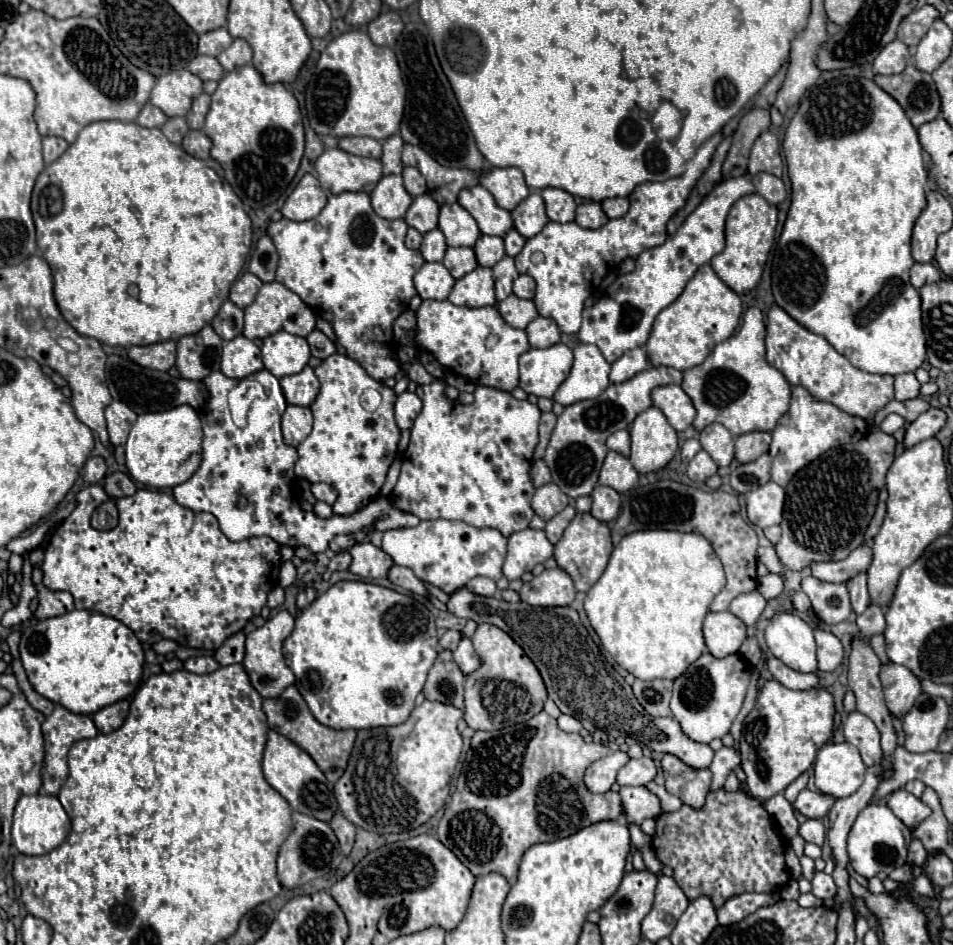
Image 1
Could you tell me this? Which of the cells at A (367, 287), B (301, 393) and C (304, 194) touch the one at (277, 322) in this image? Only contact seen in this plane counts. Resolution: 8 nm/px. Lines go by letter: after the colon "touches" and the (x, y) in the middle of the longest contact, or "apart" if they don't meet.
A: touches (297, 294)
B: apart
C: apart

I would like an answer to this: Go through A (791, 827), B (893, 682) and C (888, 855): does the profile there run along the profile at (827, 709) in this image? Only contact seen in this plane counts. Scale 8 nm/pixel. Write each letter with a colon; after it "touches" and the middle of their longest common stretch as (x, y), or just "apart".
A: touches (773, 795)
B: apart
C: apart

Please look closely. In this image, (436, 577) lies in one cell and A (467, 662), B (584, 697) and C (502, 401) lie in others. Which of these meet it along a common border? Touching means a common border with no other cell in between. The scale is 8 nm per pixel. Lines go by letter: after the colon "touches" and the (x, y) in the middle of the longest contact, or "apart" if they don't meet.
A: apart
B: touches (457, 589)
C: touches (467, 523)

